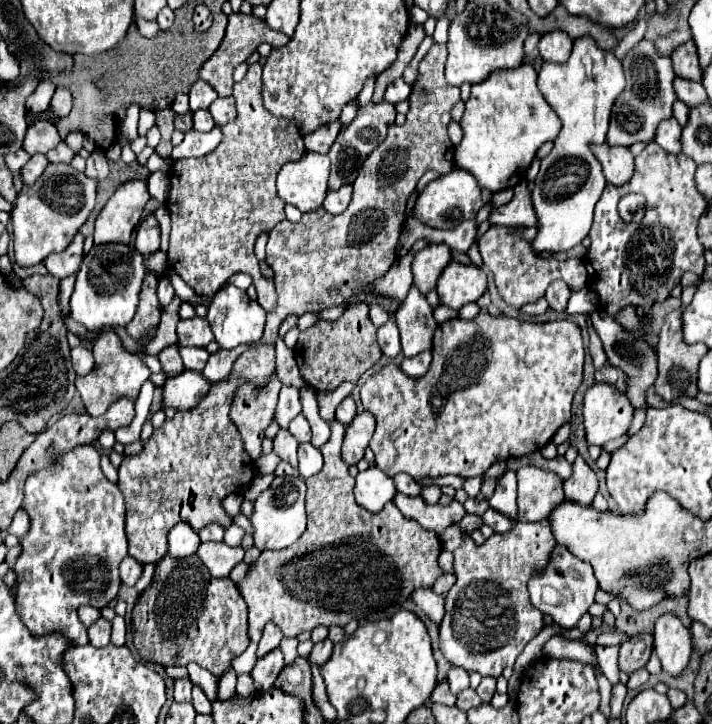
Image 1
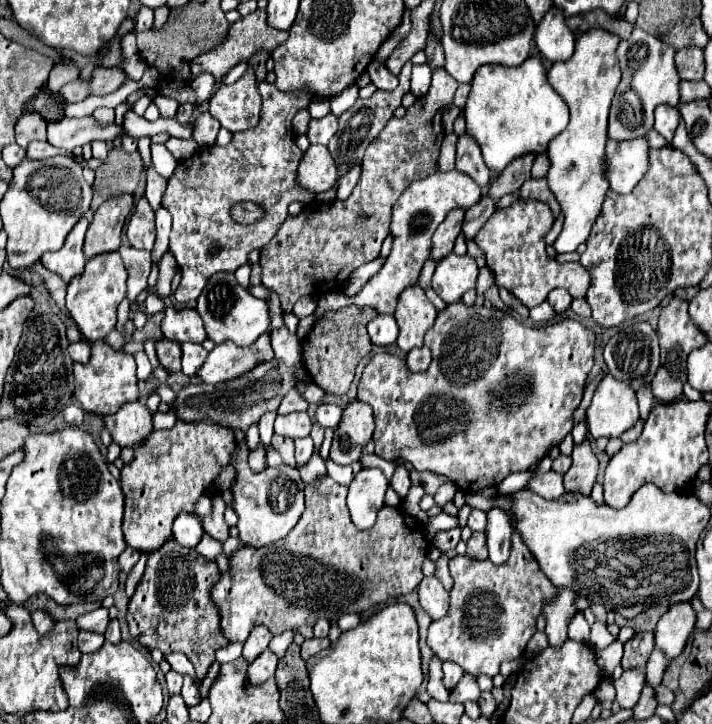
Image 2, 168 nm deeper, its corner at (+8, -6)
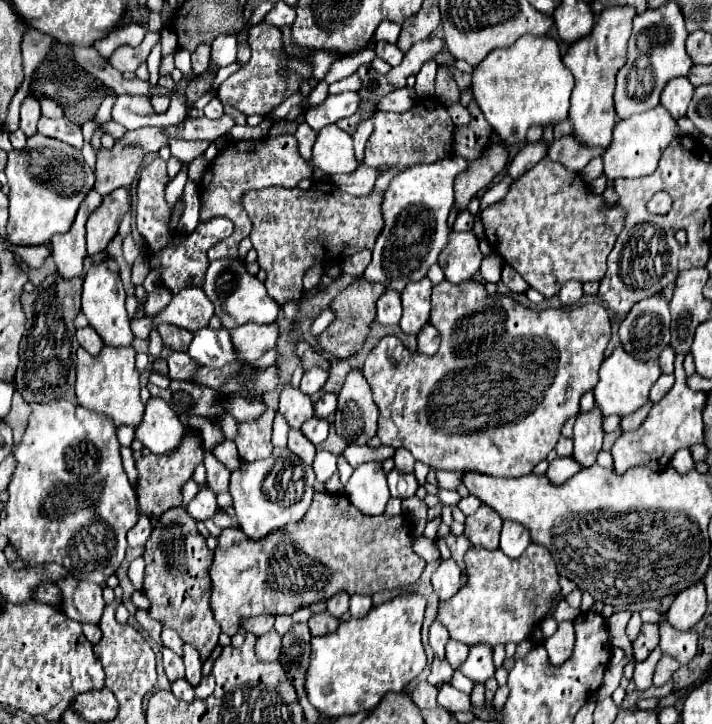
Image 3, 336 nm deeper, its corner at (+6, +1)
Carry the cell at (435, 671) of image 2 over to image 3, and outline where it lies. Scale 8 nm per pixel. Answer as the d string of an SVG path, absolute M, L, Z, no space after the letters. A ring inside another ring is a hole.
M434 619L430 625L430 645L432 645L436 657L440 657L440 659L444 657L444 645L448 639L450 639L448 629L444 629L444 625L440 625L440 621Z

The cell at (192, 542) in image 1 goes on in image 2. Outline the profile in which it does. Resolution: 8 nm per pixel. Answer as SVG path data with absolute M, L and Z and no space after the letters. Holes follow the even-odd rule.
M180 514L174 520L172 536L184 548L194 548L200 542L202 534L204 534L204 530L202 530L202 522L200 522L198 516L194 516L194 514Z

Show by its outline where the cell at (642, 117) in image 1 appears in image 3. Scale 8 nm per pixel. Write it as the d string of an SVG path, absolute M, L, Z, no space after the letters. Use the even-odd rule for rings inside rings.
M670 1L660 9L648 9L634 17L634 29L628 43L628 61L618 71L618 85L614 93L616 113L620 119L656 107L660 103L660 93L664 85L674 77L688 75L692 59L688 59L686 53L686 37L686 21L676 1Z

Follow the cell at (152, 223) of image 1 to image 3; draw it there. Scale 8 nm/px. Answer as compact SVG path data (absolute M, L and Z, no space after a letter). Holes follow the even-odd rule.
M154 159L150 165L140 169L140 179L138 179L138 201L136 201L136 229L144 237L152 259L150 267L160 269L160 281L170 293L178 293L184 287L202 287L204 285L204 273L206 267L210 265L206 251L216 245L222 239L228 239L232 235L232 221L222 219L222 217L212 217L208 223L198 221L198 227L188 233L172 233L168 229L172 209L166 203L166 183L168 183L168 171L166 171L166 161L164 159Z

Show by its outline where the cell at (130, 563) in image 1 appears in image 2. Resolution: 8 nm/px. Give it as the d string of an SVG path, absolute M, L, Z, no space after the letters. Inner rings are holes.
M126 548L126 550L122 552L120 560L118 560L122 572L124 572L124 574L130 574L130 570L132 570L134 564L138 562L138 558L140 558L140 552L138 552L138 550L134 550L134 548Z

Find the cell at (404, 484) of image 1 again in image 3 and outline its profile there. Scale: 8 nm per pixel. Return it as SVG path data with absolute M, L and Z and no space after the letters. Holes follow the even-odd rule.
M396 449L394 453L394 463L396 463L396 469L400 473L412 473L414 471L414 463L416 459L412 457L412 453L408 453L408 449Z

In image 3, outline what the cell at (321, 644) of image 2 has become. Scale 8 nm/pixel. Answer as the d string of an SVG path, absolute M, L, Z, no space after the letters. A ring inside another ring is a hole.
M322 611L322 613L314 613L308 625L310 625L312 635L326 635L326 633L332 633L340 625L340 619L330 615L328 611Z

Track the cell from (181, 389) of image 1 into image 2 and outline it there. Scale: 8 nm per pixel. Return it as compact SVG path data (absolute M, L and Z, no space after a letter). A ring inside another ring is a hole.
M270 330L262 334L250 348L238 348L232 342L218 344L208 354L196 378L206 384L220 384L222 380L242 376L244 372L252 370L258 362L266 362L266 360L272 360Z

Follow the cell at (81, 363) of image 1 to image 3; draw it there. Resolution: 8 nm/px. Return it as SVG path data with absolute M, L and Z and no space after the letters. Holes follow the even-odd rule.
M84 327L76 331L76 337L80 341L80 345L90 353L90 355L98 355L100 349L104 347L104 341L100 339L100 335L92 329L92 327Z

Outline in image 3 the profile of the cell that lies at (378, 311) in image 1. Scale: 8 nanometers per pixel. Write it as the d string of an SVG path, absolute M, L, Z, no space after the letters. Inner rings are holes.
M452 155L428 165L412 165L390 181L382 197L384 229L372 249L374 259L364 271L368 281L404 291L410 281L426 277L426 271L438 261L442 247L448 243L448 215L454 203L454 179L464 169L466 159Z

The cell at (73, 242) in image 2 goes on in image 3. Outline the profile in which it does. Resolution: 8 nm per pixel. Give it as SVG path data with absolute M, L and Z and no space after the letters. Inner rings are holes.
M92 189L88 193L88 197L82 201L70 231L52 237L52 259L58 267L58 273L64 279L72 279L82 273L82 265L84 265L84 257L86 257L84 225L88 221L88 215L100 205L100 201L102 201L102 195L96 193L96 189Z

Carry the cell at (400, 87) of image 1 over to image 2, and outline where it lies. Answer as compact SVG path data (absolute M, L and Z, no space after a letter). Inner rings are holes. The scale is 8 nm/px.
M370 64L368 74L370 74L372 84L376 86L376 90L392 92L392 90L398 86L398 78L392 76L392 74L386 70L386 66L374 66L374 64Z

